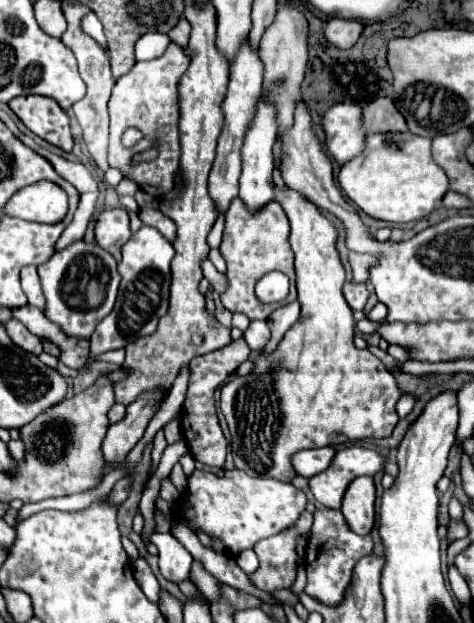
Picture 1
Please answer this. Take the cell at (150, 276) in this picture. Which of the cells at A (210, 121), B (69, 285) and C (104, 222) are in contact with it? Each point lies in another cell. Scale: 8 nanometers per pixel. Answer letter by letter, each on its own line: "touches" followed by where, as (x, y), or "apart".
A: touches (168, 299)
B: touches (115, 299)
C: touches (123, 245)

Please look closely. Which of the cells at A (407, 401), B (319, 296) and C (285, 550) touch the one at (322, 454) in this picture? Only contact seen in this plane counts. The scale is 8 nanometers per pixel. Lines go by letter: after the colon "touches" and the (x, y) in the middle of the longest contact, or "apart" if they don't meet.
A: apart
B: touches (302, 449)
C: apart

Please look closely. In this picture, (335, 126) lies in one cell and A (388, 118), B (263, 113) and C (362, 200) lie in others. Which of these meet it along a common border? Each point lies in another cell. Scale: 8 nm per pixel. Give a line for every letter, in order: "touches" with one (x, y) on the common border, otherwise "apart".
A: touches (361, 122)
B: apart
C: touches (358, 153)

